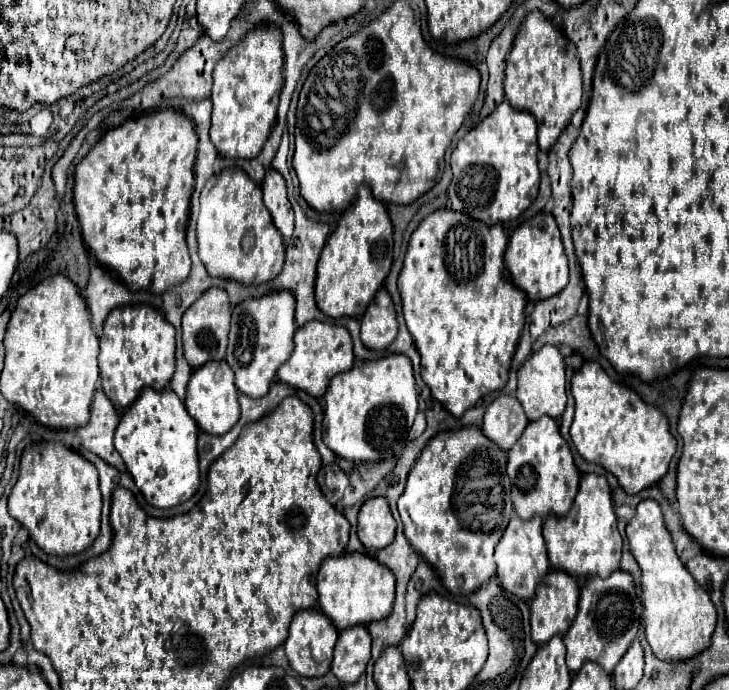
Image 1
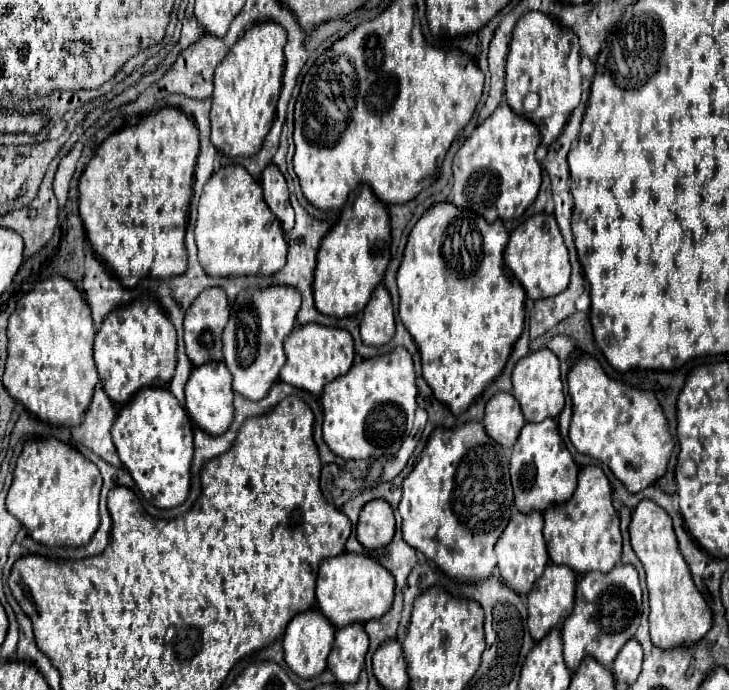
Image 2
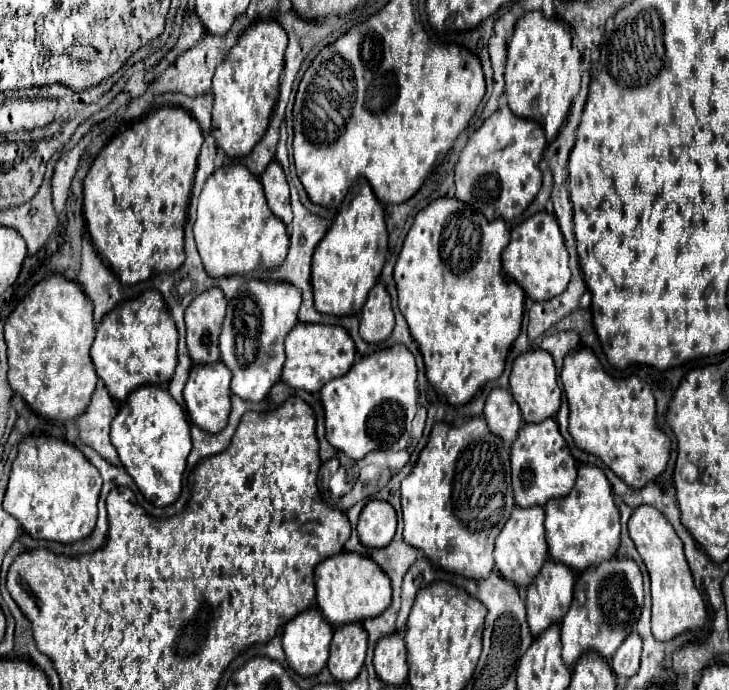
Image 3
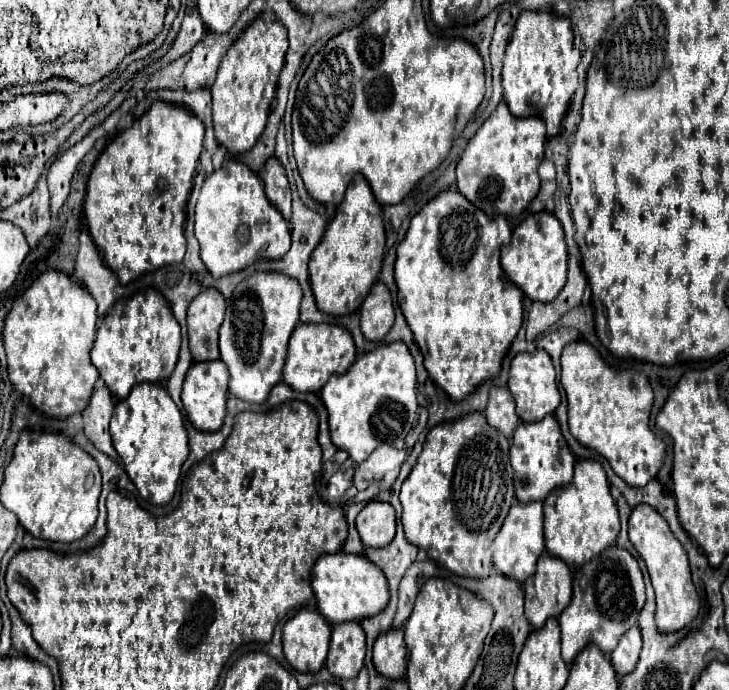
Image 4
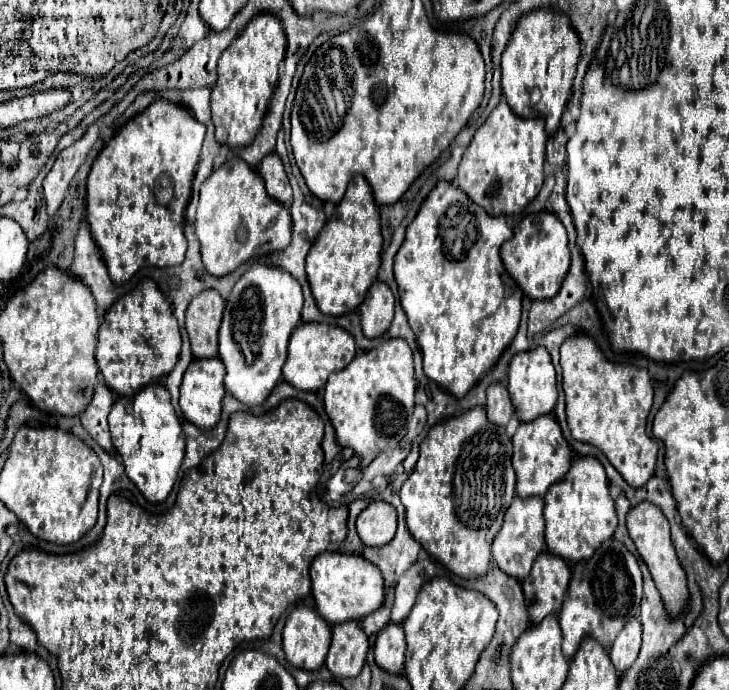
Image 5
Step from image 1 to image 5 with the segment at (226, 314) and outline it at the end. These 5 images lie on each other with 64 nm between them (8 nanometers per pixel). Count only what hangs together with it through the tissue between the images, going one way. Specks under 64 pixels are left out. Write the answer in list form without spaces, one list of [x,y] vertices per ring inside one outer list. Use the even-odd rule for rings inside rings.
[[[204,290],[188,304],[186,332],[196,358],[218,356],[218,328],[224,312],[224,300],[216,290]]]

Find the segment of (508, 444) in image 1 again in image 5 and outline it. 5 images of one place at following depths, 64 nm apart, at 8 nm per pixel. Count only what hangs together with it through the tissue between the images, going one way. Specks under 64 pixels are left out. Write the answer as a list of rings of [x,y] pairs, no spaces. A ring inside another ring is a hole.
[[[492,382],[486,390],[486,412],[488,412],[488,420],[500,426],[506,426],[510,420],[510,414],[514,412],[508,390],[504,384],[500,382]]]

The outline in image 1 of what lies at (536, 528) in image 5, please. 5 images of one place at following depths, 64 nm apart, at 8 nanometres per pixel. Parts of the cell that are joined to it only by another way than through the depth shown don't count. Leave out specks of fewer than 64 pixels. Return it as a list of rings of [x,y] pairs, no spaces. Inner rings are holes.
[[[514,516],[504,530],[504,536],[500,538],[500,544],[496,546],[496,564],[498,564],[498,578],[504,590],[512,592],[518,598],[530,600],[534,596],[536,584],[542,580],[542,576],[548,572],[550,562],[546,554],[546,544],[542,538],[542,518],[530,518],[520,520]]]

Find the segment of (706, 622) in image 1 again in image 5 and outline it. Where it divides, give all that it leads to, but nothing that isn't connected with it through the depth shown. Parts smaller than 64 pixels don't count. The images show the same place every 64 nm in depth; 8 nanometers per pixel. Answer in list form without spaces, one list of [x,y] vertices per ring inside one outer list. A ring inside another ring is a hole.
[[[640,502],[638,506],[634,506],[628,516],[626,516],[626,526],[628,526],[628,534],[634,540],[640,558],[646,562],[654,584],[668,608],[668,612],[672,612],[674,616],[680,614],[686,608],[686,600],[688,600],[688,588],[686,588],[686,574],[678,562],[678,556],[674,552],[672,540],[670,540],[670,524],[666,520],[666,516],[660,512],[660,508],[656,508],[654,504],[648,502]]]

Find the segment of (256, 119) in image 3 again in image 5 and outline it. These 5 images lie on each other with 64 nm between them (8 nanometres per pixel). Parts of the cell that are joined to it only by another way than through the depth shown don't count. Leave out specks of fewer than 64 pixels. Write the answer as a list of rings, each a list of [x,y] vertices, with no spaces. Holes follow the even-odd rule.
[[[258,14],[254,16],[248,26],[244,28],[242,36],[238,36],[220,56],[218,60],[218,82],[216,82],[216,90],[212,90],[212,122],[216,126],[216,140],[220,144],[228,144],[232,148],[238,146],[246,146],[254,140],[264,112],[268,108],[268,102],[272,98],[272,92],[276,88],[278,82],[278,64],[282,60],[286,52],[286,36],[282,30],[280,20],[274,14]]]

